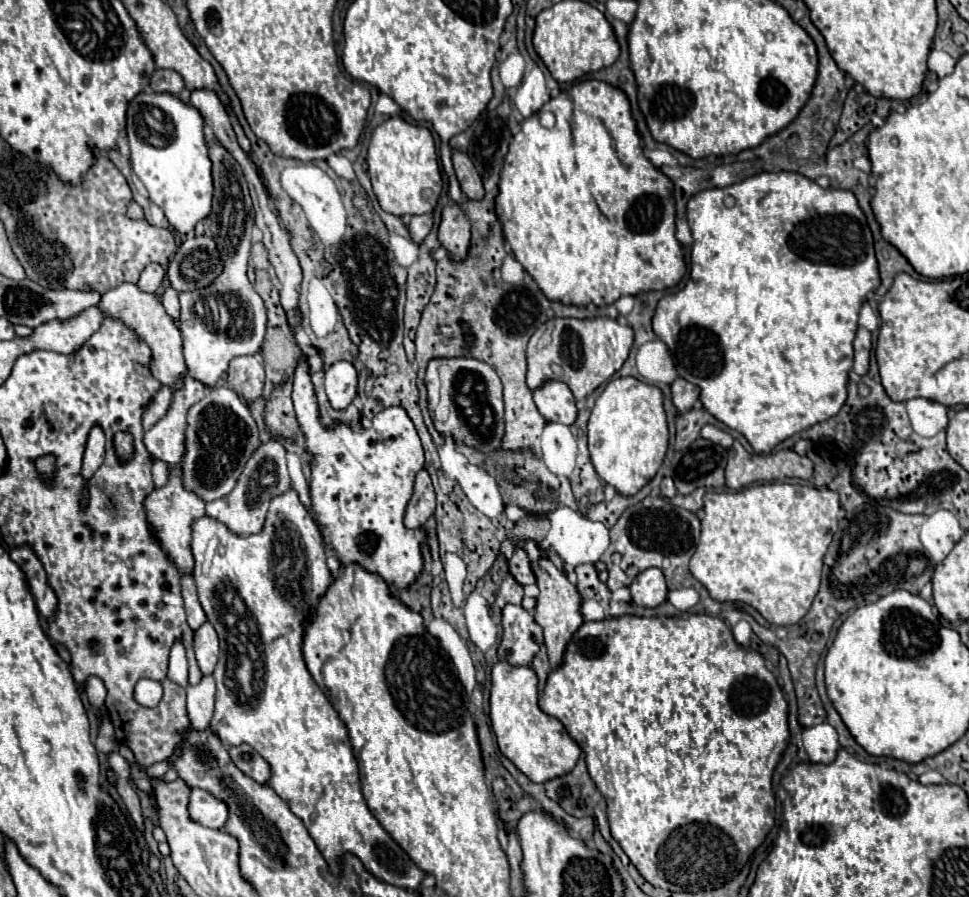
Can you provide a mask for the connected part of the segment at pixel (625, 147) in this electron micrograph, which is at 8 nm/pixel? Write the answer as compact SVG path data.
M584 81L578 83L566 91L562 91L558 97L550 99L542 111L552 111L556 117L556 125L552 129L546 129L540 125L540 115L532 115L522 123L522 131L514 137L508 155L504 159L504 169L498 183L498 195L496 195L496 215L502 221L502 231L506 237L506 243L512 249L514 259L528 271L528 275L536 281L540 291L546 295L548 301L558 301L562 305L580 305L586 307L590 303L602 307L612 305L616 299L624 295L638 295L646 291L664 291L670 287L676 287L680 279L684 277L686 263L682 257L682 249L678 239L674 237L674 197L672 197L672 183L670 179L656 169L646 157L640 147L640 137L636 133L636 123L630 115L630 103L626 95L620 89L614 89L602 81Z

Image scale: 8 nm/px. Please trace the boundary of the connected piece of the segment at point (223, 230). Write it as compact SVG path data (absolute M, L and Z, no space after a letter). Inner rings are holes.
M218 141L208 143L214 177L214 201L212 201L212 237L218 243L218 251L224 261L222 275L206 289L180 293L180 333L186 347L186 365L194 379L204 385L216 385L232 357L254 355L260 351L266 333L266 309L262 307L260 295L254 291L246 277L250 257L250 235L254 227L254 207L248 191L246 177L240 163L230 151ZM190 301L196 307L196 323L190 327ZM212 323L212 327L210 327Z

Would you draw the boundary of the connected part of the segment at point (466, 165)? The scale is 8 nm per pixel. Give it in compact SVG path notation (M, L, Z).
M454 151L452 153L452 163L454 163L454 171L456 171L456 177L460 181L460 187L462 187L462 193L468 197L468 199L482 199L484 195L484 189L482 189L482 179L476 171L476 167L472 165L470 157L462 151Z

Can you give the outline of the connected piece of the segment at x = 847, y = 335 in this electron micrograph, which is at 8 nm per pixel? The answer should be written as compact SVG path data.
M788 171L760 173L728 187L700 191L698 195L690 197L686 219L694 237L692 265L690 265L692 279L684 285L682 291L668 293L660 299L652 319L654 333L658 339L666 343L668 351L676 359L678 375L702 389L700 401L704 409L712 413L718 421L722 421L726 427L742 433L756 453L770 453L780 441L792 437L794 433L800 433L820 421L834 417L846 401L846 383L848 383L848 371L852 369L852 355L854 355L852 341L858 329L858 311L866 295L874 291L880 283L878 263L874 257L872 231L852 191L834 189L834 187L822 189L816 181L800 173L788 173Z

